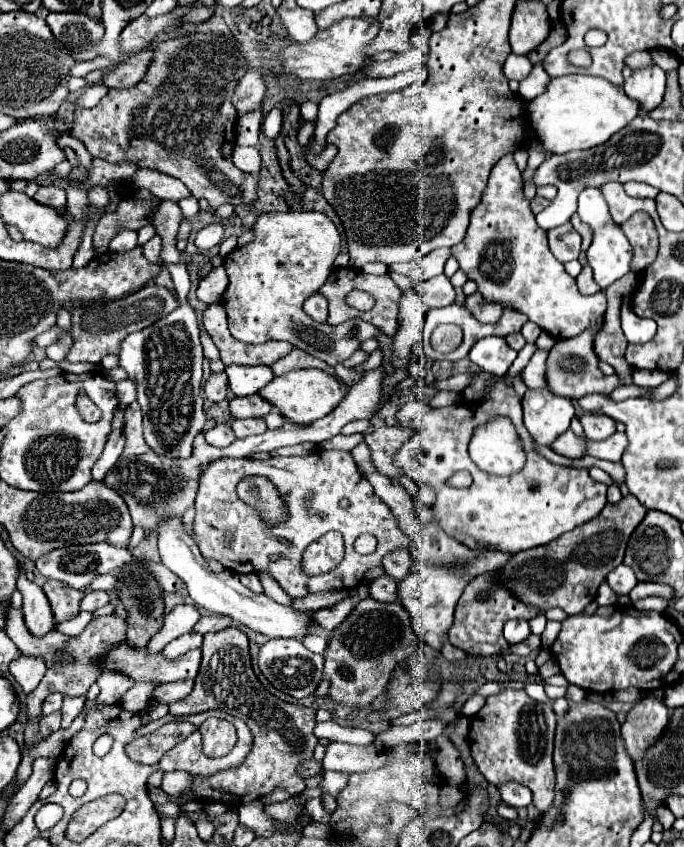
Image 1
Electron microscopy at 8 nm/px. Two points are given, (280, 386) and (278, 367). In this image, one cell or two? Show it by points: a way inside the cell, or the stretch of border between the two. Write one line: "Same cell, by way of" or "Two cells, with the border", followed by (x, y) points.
Two cells, with the border (276, 376), (281, 376), (285, 373), (289, 373), (289, 371), (293, 371), (293, 369), (302, 368), (324, 369), (327, 370), (330, 374), (335, 374)

